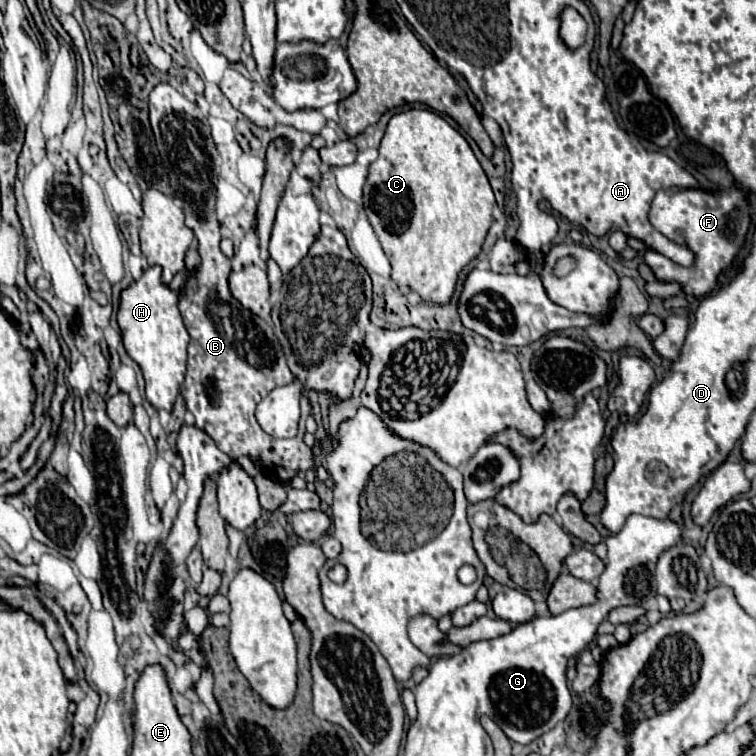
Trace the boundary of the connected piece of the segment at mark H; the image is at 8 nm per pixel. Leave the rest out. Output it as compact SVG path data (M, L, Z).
M151 266L143 276L121 292L117 322L127 354L139 364L145 378L145 398L155 410L173 410L179 386L185 380L189 332L177 310L177 294L161 284L161 268Z

